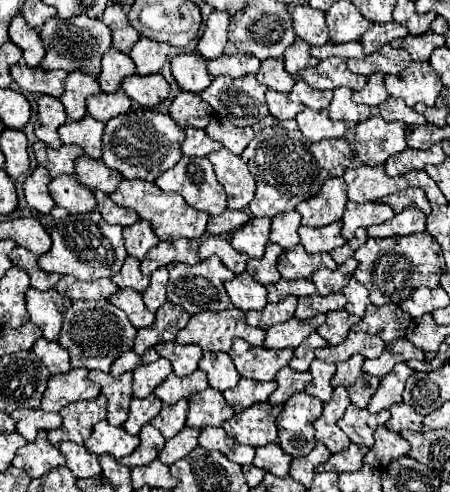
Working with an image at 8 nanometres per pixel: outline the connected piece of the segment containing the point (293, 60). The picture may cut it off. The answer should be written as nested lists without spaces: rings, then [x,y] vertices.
[[[297,38],[297,40],[285,50],[283,60],[285,60],[285,70],[287,70],[289,74],[293,74],[293,76],[295,76],[299,70],[303,70],[303,68],[309,68],[309,66],[317,66],[317,64],[319,64],[319,60],[309,54],[309,44],[307,44],[305,40],[301,40],[301,38]]]

